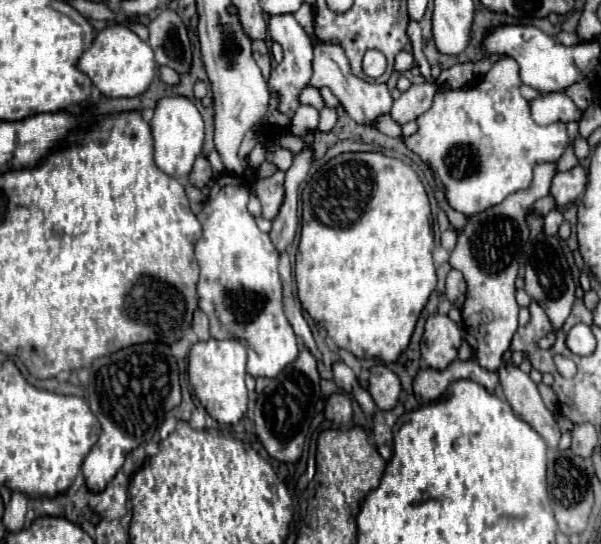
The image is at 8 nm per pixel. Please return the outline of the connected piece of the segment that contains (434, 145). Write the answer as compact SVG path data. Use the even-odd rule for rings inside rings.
M508 56L508 58L500 60L500 62L496 62L496 64L492 66L492 70L490 70L474 88L440 90L440 92L436 94L436 98L434 98L432 108L418 118L418 126L420 126L418 132L406 138L406 146L408 146L414 154L418 154L418 156L430 166L430 170L432 170L432 174L434 174L434 182L446 192L448 204L450 204L456 212L462 212L462 214L466 214L466 216L472 216L474 212L482 212L482 208L490 208L490 204L500 204L508 194L514 194L514 192L518 192L518 190L530 188L534 166L538 166L538 164L542 164L542 162L556 162L556 160L562 156L562 152L566 150L566 146L568 146L566 124L562 124L562 122L556 122L556 124L550 124L550 126L540 126L540 124L536 124L536 122L532 120L532 116L530 116L530 102L524 100L522 94L520 94L520 84L522 84L522 82L520 82L520 74L518 74L518 64L516 64L514 58Z

